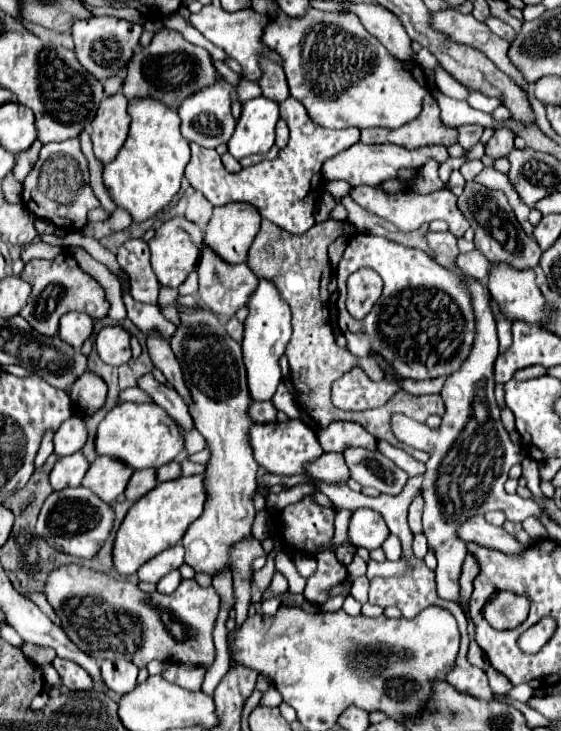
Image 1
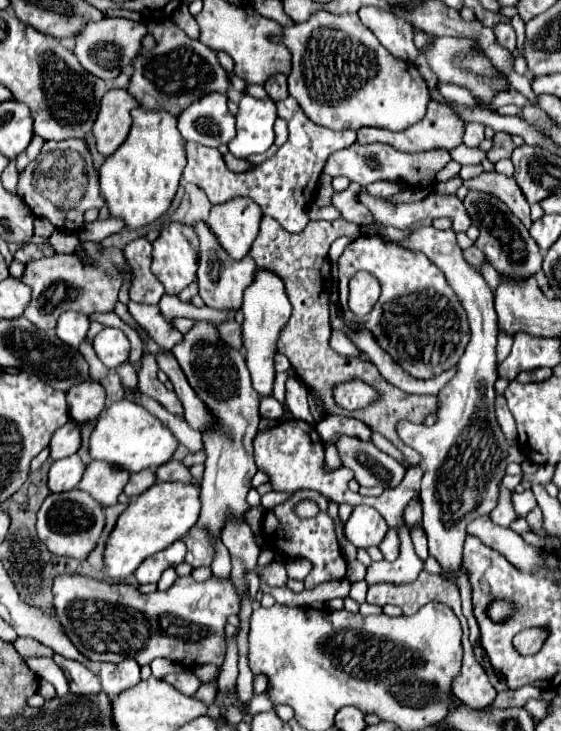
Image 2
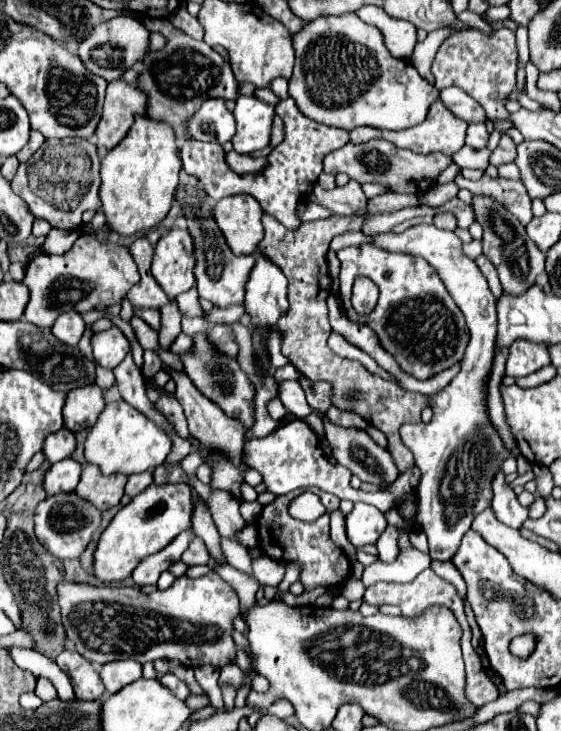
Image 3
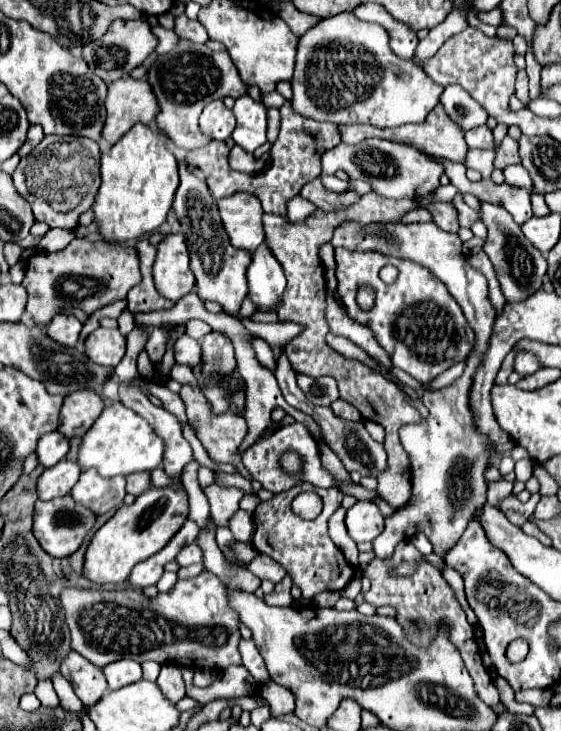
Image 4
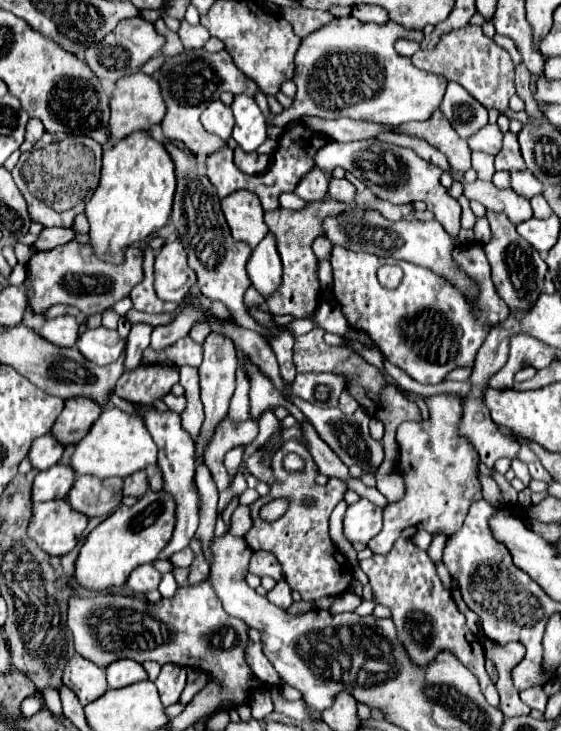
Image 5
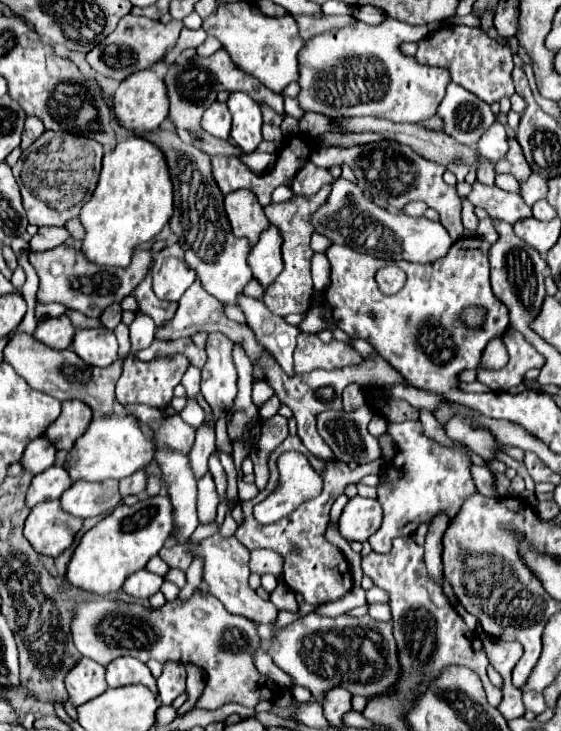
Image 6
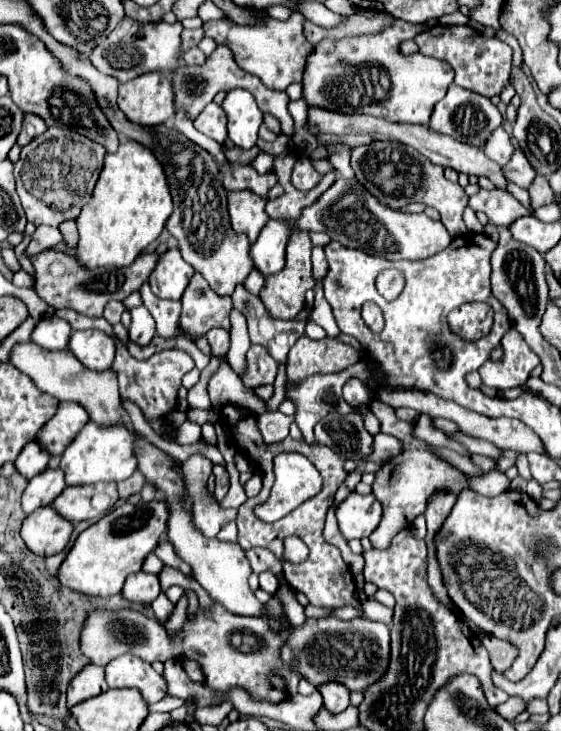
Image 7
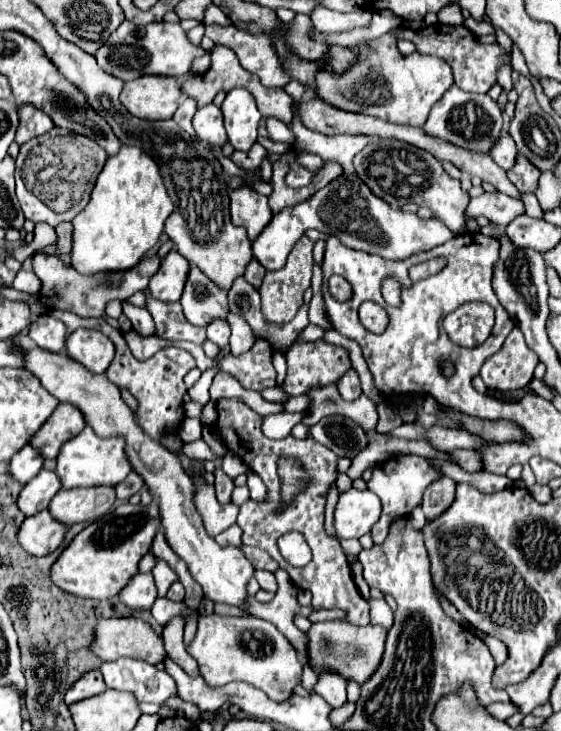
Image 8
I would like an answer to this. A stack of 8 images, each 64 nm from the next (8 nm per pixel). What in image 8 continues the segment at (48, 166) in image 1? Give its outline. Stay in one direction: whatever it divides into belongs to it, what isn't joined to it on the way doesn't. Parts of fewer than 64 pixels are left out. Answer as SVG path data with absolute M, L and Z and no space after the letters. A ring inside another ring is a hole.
M54 128L22 144L16 158L16 196L24 216L54 228L62 222L70 222L88 204L106 158L106 152L94 140L62 128Z

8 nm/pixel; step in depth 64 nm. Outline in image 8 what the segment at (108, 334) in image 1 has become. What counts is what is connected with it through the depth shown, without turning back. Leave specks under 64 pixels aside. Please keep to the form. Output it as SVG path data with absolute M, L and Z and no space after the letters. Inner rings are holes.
M80 328L66 338L64 352L90 372L106 372L114 358L114 344L96 330Z

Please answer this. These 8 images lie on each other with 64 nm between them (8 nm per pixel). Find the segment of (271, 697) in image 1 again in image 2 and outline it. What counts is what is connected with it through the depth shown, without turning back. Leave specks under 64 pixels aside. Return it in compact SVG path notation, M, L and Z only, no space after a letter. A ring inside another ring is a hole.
M256 694L250 702L248 702L248 706L246 706L246 710L256 710L256 712L264 712L264 710L272 710L272 702L268 700L268 696L266 694Z

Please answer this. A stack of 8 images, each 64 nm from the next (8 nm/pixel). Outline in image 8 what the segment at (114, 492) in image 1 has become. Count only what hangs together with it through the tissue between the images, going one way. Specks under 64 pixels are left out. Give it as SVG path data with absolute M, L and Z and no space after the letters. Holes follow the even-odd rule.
M109 486L60 490L48 504L48 512L64 526L72 526L104 516L115 500L115 489Z

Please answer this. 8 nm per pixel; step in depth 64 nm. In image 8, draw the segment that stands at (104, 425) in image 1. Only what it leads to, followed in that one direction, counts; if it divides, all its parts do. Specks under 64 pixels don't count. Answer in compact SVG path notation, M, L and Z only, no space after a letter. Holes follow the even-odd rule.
M84 428L76 438L68 440L56 458L56 474L62 488L90 488L90 486L116 486L132 470L124 456L124 440L120 438L98 438L92 428Z

